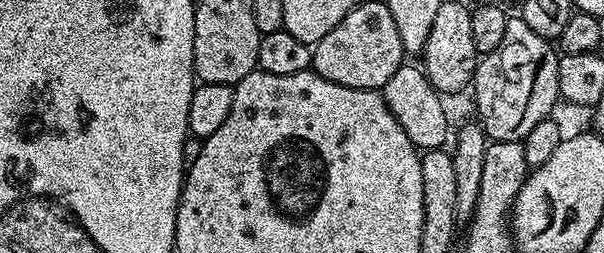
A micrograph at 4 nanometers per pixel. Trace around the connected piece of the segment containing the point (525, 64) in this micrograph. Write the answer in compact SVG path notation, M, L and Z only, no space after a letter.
M508 16L507 26L505 27L505 39L501 43L501 47L497 47L491 53L485 53L480 56L479 66L475 69L475 79L473 82L473 90L475 89L475 107L479 111L477 119L486 131L491 141L521 141L529 135L529 131L533 131L533 127L537 127L537 123L548 120L552 116L551 113L555 109L555 104L560 104L559 84L557 83L557 67L559 66L560 54L557 52L556 46L550 40L541 35L537 35L537 31L533 31L533 27L529 27L529 23L525 23L522 16Z

